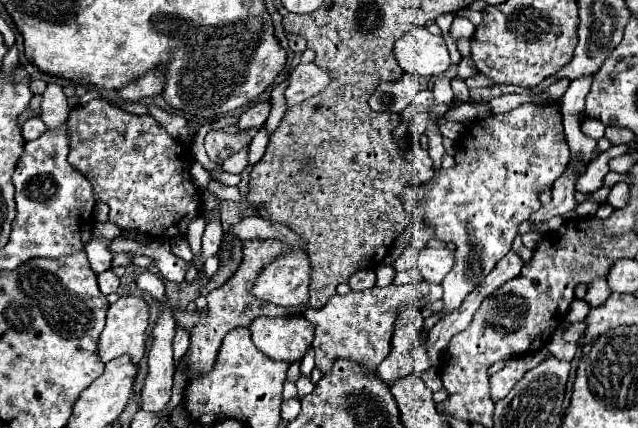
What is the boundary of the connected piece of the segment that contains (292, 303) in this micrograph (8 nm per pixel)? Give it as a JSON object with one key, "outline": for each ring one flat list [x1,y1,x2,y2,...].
{"outline":[[292,249,262,269,250,293,280,307,304,309,310,299,310,271,308,255]]}

